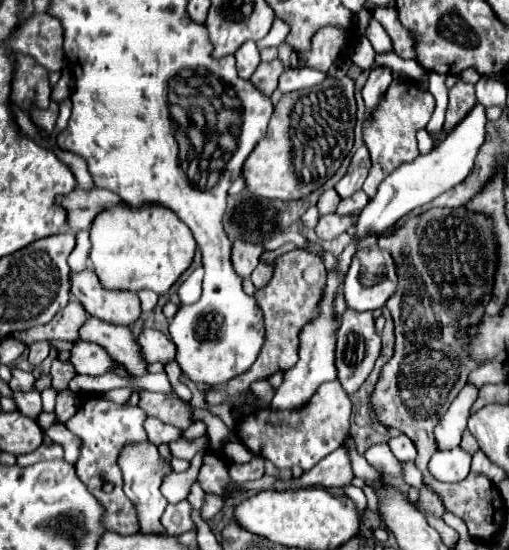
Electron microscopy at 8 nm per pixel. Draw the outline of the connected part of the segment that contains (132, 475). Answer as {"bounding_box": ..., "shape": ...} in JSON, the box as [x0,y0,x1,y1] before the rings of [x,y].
{"bounding_box":[119,440,171,532],"shape":[[[149,440],[127,444],[119,454],[119,468],[123,472],[123,492],[125,496],[135,504],[139,512],[139,530],[141,532],[165,532],[165,528],[159,524],[159,518],[167,506],[167,500],[163,500],[163,494],[159,492],[161,482],[165,476],[171,474],[171,466],[167,460],[161,458],[157,446]]]}

